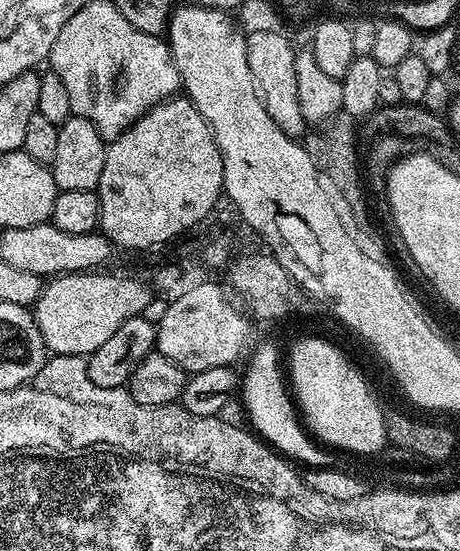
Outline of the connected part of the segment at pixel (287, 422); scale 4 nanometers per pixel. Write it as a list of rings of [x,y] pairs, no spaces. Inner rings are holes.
[[[264,341],[255,344],[249,357],[250,363],[246,373],[243,372],[242,375],[240,395],[244,397],[244,405],[250,417],[251,428],[267,446],[273,447],[281,456],[293,459],[295,462],[303,461],[306,467],[325,466],[327,464],[325,451],[327,452],[327,450],[319,447],[308,436],[299,414],[296,412],[295,402],[288,392],[288,385],[284,380],[283,354],[282,357],[278,354],[278,349],[272,342]]]

